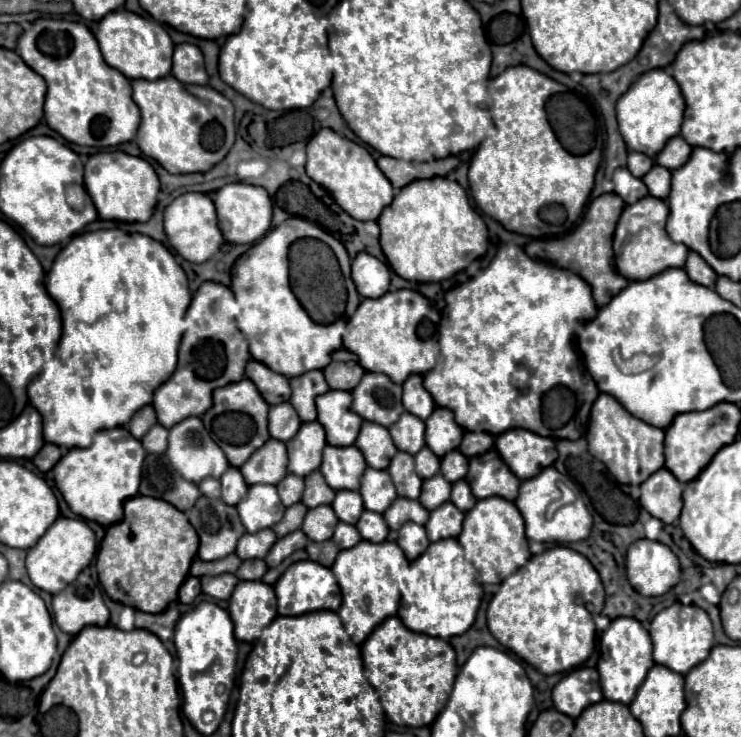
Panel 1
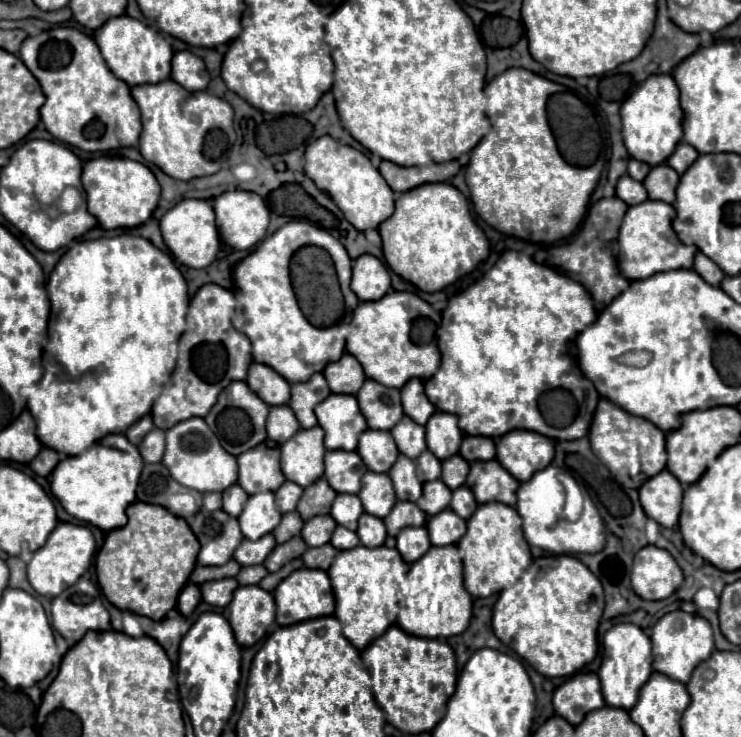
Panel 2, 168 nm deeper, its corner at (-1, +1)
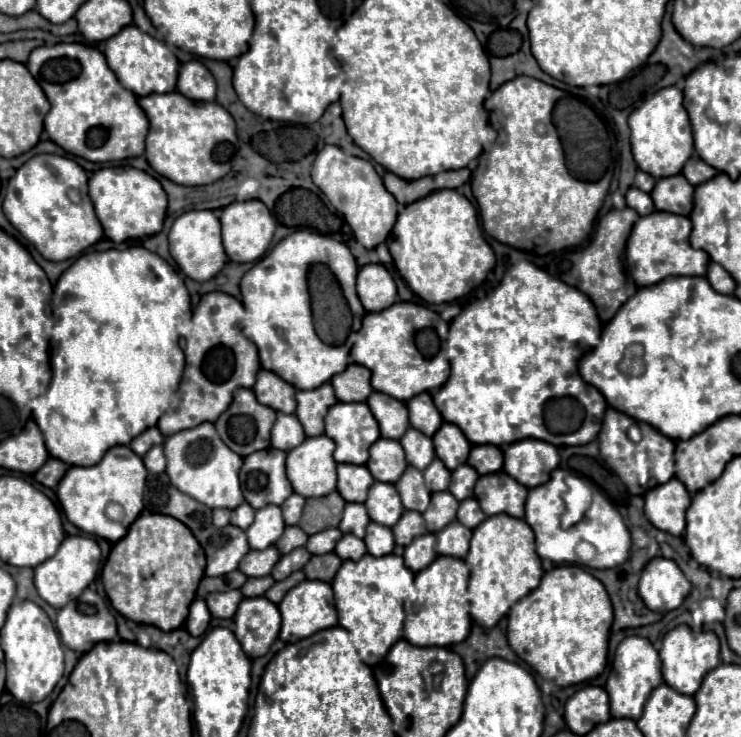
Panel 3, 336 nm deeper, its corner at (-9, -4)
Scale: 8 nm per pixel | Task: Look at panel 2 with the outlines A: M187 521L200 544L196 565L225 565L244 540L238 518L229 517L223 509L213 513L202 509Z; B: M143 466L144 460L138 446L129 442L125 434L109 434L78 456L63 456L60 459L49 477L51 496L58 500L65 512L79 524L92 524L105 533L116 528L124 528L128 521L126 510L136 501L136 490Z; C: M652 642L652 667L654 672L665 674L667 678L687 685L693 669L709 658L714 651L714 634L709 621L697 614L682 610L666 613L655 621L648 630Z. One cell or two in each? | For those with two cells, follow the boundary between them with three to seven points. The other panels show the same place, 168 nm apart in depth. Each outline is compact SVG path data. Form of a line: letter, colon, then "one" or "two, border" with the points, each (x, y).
A: one
B: one
C: one

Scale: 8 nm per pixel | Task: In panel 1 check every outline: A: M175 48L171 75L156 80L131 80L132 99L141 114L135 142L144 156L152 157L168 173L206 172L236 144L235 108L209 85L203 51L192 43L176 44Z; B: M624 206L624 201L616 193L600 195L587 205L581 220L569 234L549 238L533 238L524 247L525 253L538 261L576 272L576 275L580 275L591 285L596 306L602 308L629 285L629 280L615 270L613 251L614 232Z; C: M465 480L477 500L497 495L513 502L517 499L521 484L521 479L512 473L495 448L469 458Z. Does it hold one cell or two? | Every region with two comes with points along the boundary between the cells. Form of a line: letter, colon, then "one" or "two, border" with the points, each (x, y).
A: two, border (171, 75), (173, 74), (180, 81), (186, 83), (208, 84)
B: one
C: one

